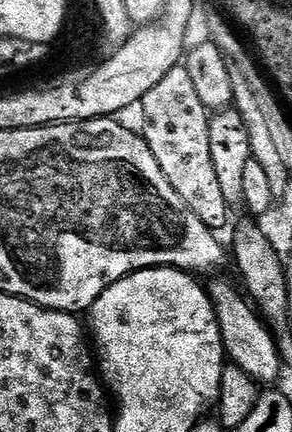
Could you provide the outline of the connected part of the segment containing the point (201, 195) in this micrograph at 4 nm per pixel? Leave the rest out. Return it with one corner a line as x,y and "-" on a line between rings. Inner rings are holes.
184,65
174,67
153,90
149,90
139,108
143,110
141,135
163,174
167,174
167,182
175,186
175,194
191,206
203,226
221,230
229,220
231,206
223,198
219,177
215,175
215,166
211,163
210,113
199,101
199,94

